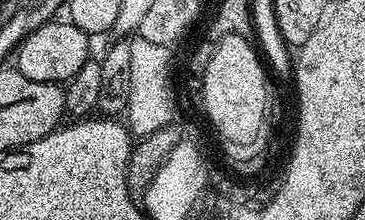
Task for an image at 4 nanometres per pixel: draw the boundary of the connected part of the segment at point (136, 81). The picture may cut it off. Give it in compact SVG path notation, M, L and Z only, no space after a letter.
M140 38L129 40L131 50L131 78L129 79L129 95L125 101L124 115L129 116L127 127L134 137L150 136L157 130L163 130L174 123L173 111L177 104L173 101L173 56L170 46L159 46L156 42L147 42Z

